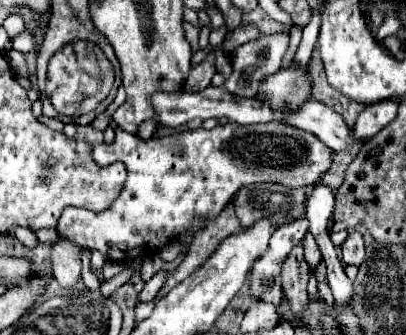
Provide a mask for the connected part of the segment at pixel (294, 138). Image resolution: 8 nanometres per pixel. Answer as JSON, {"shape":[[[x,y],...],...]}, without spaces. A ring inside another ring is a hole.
{"shape":[[[228,123],[224,127],[216,125],[214,129],[194,129],[188,133],[168,135],[168,137],[152,137],[150,141],[142,141],[136,135],[126,133],[124,129],[116,127],[116,139],[110,145],[96,145],[92,151],[94,161],[100,167],[110,163],[122,161],[128,169],[128,179],[120,197],[112,203],[110,209],[102,213],[94,213],[80,207],[66,207],[58,219],[58,233],[64,239],[74,241],[80,247],[96,249],[110,261],[130,261],[130,259],[148,259],[158,253],[160,247],[174,241],[180,233],[188,229],[188,223],[198,217],[206,215],[208,221],[214,219],[224,205],[230,203],[234,193],[250,183],[280,183],[286,187],[310,187],[316,185],[322,175],[332,165],[332,151],[318,141],[318,137],[284,125],[284,123],[258,123],[258,125],[238,125]]]}

